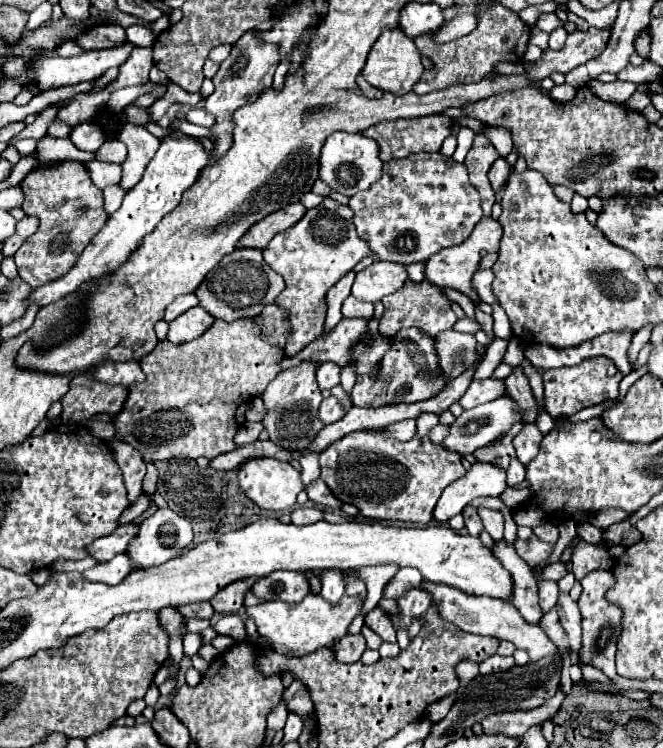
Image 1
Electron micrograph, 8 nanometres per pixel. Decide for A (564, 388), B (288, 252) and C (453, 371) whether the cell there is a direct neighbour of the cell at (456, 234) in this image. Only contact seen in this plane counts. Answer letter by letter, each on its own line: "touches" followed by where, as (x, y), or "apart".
A: apart
B: touches (356, 230)
C: apart

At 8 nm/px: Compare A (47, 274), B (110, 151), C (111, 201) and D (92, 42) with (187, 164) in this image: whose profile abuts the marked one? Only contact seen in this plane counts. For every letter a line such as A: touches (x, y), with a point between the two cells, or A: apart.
A: touches (77, 257)
B: apart
C: touches (120, 205)
D: apart

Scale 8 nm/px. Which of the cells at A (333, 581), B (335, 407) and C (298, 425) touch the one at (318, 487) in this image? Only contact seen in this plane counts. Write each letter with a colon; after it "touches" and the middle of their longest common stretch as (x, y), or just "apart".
A: apart
B: apart
C: apart

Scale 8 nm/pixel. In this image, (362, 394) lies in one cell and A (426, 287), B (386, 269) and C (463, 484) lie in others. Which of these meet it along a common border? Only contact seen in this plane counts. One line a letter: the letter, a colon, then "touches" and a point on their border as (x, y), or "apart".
A: touches (417, 328)
B: apart
C: apart

